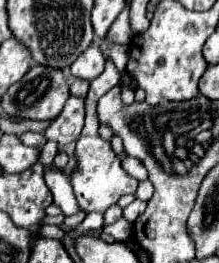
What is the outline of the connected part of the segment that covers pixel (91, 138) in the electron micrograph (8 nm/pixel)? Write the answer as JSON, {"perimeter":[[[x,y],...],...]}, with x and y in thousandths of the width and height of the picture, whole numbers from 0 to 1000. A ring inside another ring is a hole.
{"perimeter":[[[489,232],[479,270],[443,300],[416,308],[406,361],[388,369],[388,483],[370,498],[370,521],[352,529],[352,551],[342,551],[342,635],[333,635],[333,658],[324,658],[324,703],[333,703],[333,726],[342,726],[352,772],[388,810],[406,810],[406,802],[479,810],[507,779],[525,779],[543,764],[553,741],[616,734],[616,719],[635,703],[635,688],[607,681],[598,665],[580,665],[580,650],[553,635],[553,612],[516,582],[507,551],[452,521],[443,384],[507,331],[543,323],[543,308],[553,308],[543,270],[525,262],[525,247],[507,232]]]}

